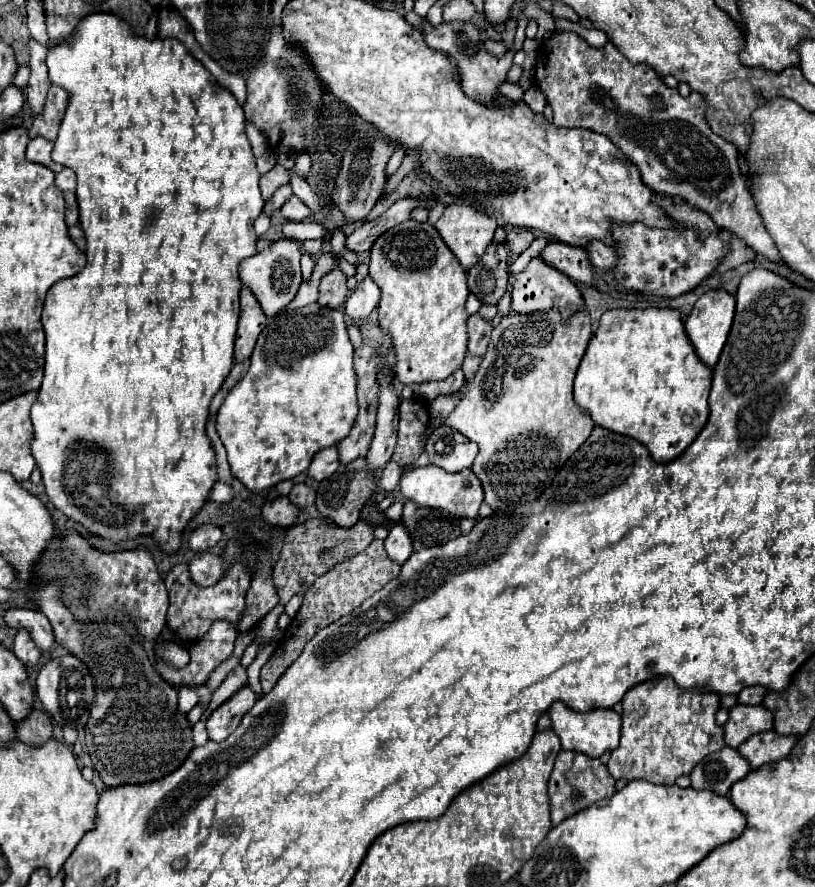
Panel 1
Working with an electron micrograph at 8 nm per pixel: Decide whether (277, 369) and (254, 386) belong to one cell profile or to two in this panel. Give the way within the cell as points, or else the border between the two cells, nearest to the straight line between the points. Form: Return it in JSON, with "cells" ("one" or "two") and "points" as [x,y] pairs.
{"cells":"one","points":[[269,382]]}

